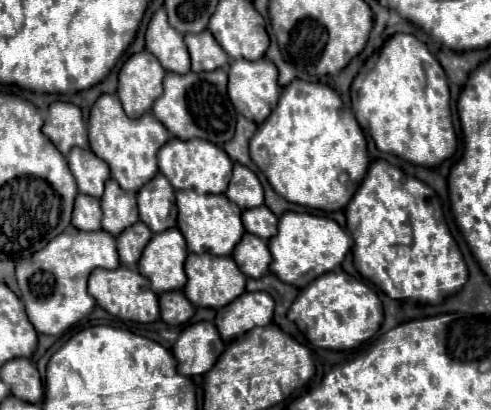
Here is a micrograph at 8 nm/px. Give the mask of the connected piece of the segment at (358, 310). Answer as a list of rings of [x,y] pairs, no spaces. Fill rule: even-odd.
[[[326,272],[308,284],[288,310],[288,320],[294,322],[310,344],[328,350],[350,350],[370,340],[382,324],[382,302],[364,282],[346,272]]]

